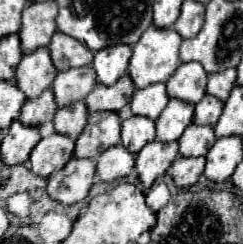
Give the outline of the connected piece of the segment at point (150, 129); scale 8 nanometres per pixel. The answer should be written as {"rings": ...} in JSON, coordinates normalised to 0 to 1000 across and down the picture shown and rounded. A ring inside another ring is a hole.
{"rings":[[[527,475],[502,500],[502,598],[543,631],[568,631],[642,557],[634,500],[584,475]]]}

